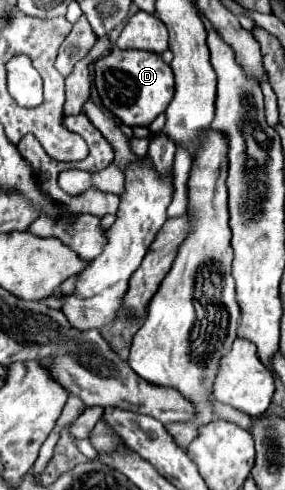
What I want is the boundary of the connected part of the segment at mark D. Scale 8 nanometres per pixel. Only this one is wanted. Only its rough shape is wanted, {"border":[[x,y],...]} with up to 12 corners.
{"border":[[120,50],[94,62],[102,106],[150,126],[174,96],[162,56]]}

